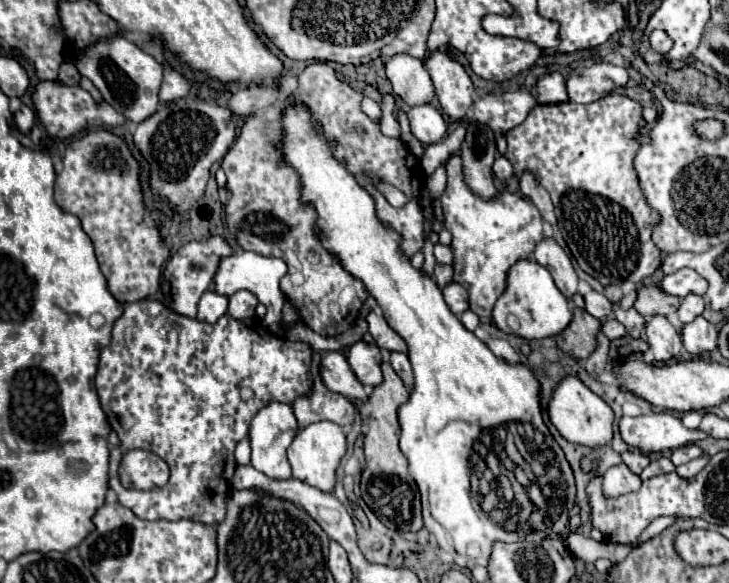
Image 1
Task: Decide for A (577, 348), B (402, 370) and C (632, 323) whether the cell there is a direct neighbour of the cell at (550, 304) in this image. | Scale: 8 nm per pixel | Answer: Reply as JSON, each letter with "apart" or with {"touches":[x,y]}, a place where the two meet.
{"A":{"touches":[569,321]},"B":"apart","C":"apart"}

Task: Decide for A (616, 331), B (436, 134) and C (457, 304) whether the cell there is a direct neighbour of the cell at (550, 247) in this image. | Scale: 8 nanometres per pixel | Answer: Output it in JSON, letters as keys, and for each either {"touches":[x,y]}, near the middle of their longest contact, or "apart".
{"A":"apart","B":"apart","C":"apart"}

